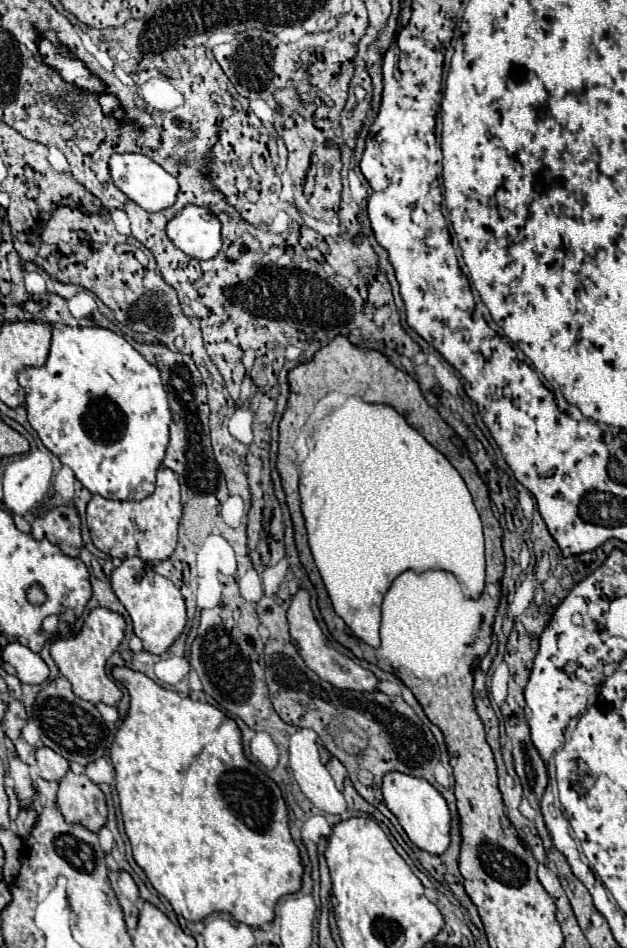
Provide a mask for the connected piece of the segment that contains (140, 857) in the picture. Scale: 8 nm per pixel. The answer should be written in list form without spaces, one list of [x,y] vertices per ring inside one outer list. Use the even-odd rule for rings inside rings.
[[[126,666],[112,668],[112,676],[128,690],[130,694],[130,710],[124,718],[122,726],[118,728],[112,748],[110,748],[110,760],[116,770],[116,792],[120,798],[120,810],[124,820],[124,832],[132,844],[132,854],[136,864],[144,870],[150,884],[158,894],[162,894],[174,908],[176,914],[182,914],[186,920],[204,920],[212,912],[230,912],[234,920],[244,922],[248,926],[260,926],[264,922],[270,922],[274,918],[274,906],[278,898],[284,894],[294,894],[302,886],[302,864],[296,844],[292,842],[290,830],[288,830],[288,810],[284,804],[284,798],[280,794],[280,788],[250,760],[246,760],[242,750],[242,734],[240,728],[232,718],[222,714],[218,708],[214,708],[208,702],[192,700],[188,696],[182,696],[174,690],[166,690],[158,686],[152,678],[148,678],[142,672],[134,672]]]

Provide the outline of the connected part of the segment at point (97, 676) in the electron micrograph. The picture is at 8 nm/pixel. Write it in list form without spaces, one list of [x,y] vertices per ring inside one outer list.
[[[94,608],[88,618],[84,620],[80,632],[72,638],[56,638],[50,644],[50,656],[56,662],[62,676],[66,676],[72,684],[72,692],[92,704],[104,702],[114,706],[122,692],[120,688],[108,678],[106,674],[106,660],[112,656],[112,652],[118,648],[118,644],[124,638],[126,622],[118,612],[112,612],[108,608]]]

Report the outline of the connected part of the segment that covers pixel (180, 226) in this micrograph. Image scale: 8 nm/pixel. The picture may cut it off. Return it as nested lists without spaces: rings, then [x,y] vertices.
[[[184,206],[168,222],[166,232],[176,248],[196,260],[210,260],[222,248],[220,222],[202,206]]]

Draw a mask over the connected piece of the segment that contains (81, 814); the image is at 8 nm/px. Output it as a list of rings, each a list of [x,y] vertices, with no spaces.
[[[68,770],[58,782],[56,806],[66,822],[82,824],[92,832],[98,832],[106,824],[108,810],[104,794],[86,774],[74,774]]]

